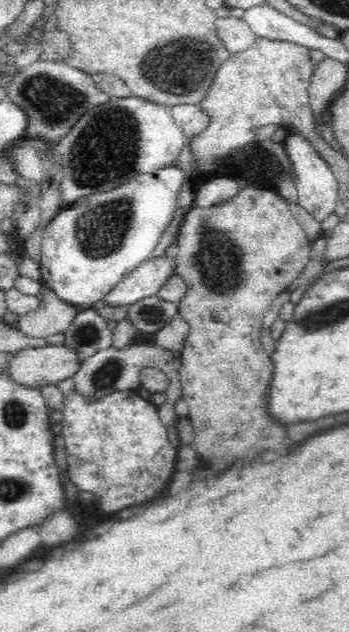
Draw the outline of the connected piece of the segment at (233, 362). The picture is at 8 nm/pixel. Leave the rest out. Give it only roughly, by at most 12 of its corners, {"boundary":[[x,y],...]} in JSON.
{"boundary":[[274,188],[189,209],[181,398],[204,460],[278,450],[263,316],[312,242]]}

